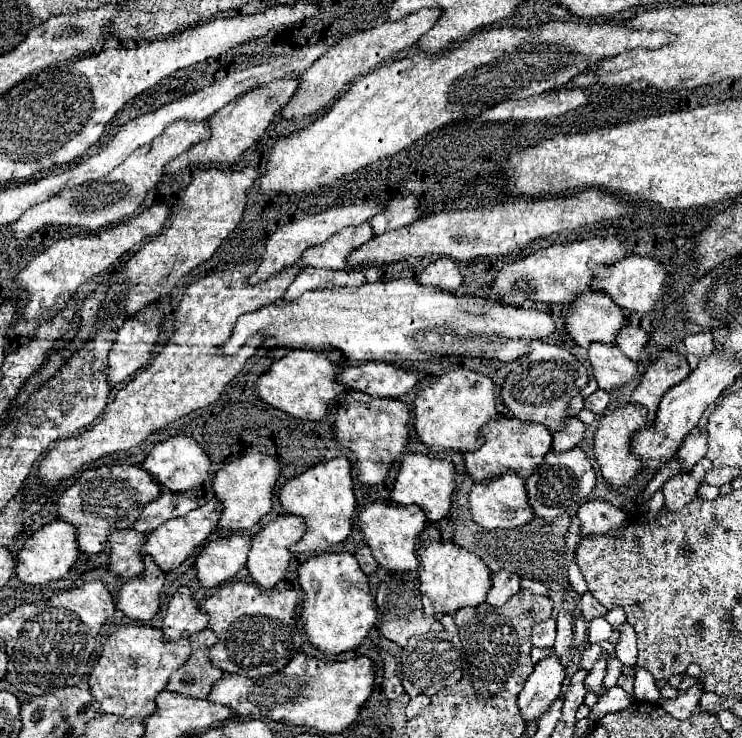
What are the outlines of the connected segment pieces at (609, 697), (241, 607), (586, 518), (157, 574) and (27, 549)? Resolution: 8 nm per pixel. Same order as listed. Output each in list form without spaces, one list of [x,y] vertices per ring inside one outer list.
[[[614,686],[606,694],[601,696],[590,712],[593,721],[600,721],[607,713],[619,711],[632,704],[632,697],[623,689]]]
[[[227,583],[201,603],[201,611],[209,615],[209,629],[215,633],[217,643],[209,649],[209,661],[225,671],[243,677],[263,677],[287,665],[293,653],[287,653],[283,643],[281,625],[295,625],[295,589],[257,589],[253,583]]]
[[[587,501],[579,507],[577,517],[581,519],[581,535],[585,537],[587,533],[609,533],[609,531],[617,531],[625,525],[627,515],[607,503],[607,501]]]
[[[149,555],[143,557],[145,571],[129,579],[117,595],[117,607],[125,617],[133,621],[149,621],[159,609],[159,595],[165,583],[165,575],[157,569]]]
[[[55,519],[49,525],[35,531],[25,541],[23,549],[17,553],[15,573],[23,583],[43,585],[43,583],[49,583],[53,579],[61,579],[63,575],[67,575],[67,571],[77,561],[77,557],[79,557],[79,549],[77,549],[77,541],[75,541],[75,529],[69,523]]]

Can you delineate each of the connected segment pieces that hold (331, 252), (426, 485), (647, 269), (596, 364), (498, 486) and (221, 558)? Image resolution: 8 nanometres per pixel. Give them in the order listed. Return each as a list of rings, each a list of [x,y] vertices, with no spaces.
[[[369,221],[357,227],[345,227],[337,235],[329,237],[325,243],[311,247],[303,253],[301,263],[311,267],[325,267],[325,269],[353,269],[349,267],[349,253],[373,239],[375,231]]]
[[[407,453],[405,459],[401,461],[401,469],[397,473],[397,479],[391,491],[391,501],[397,505],[417,505],[423,509],[429,521],[441,521],[451,507],[451,495],[455,487],[453,477],[455,477],[453,463],[445,459],[431,459],[427,455]]]
[[[629,255],[619,259],[613,265],[597,265],[593,269],[593,291],[601,291],[607,293],[613,303],[617,303],[623,309],[631,309],[637,313],[649,313],[655,309],[657,301],[663,297],[665,293],[665,279],[667,279],[667,271],[665,267],[649,257],[641,257],[641,255]]]
[[[593,343],[587,351],[587,361],[591,363],[599,387],[607,391],[629,383],[637,373],[637,363],[609,343]]]
[[[505,473],[473,485],[469,493],[469,511],[473,521],[485,529],[513,529],[533,519],[533,511],[529,509],[529,503],[527,503],[525,481],[515,473]]]
[[[229,535],[209,541],[195,559],[195,571],[201,587],[209,589],[233,579],[245,567],[249,545],[249,535]]]

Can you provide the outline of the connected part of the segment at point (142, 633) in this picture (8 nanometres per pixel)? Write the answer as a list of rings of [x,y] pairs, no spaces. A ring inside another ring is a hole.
[[[123,625],[113,635],[109,635],[103,653],[89,675],[91,695],[99,701],[99,713],[113,713],[125,719],[145,719],[155,709],[155,697],[161,693],[169,681],[169,675],[177,671],[185,657],[189,657],[189,637],[181,637],[177,641],[165,641],[161,637],[161,629],[147,625]]]

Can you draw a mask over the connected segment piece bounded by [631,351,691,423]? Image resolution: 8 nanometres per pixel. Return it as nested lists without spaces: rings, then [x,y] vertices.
[[[661,351],[645,369],[641,381],[631,393],[631,403],[645,405],[649,415],[647,423],[653,423],[657,405],[667,389],[683,381],[691,373],[685,355],[677,351]]]

